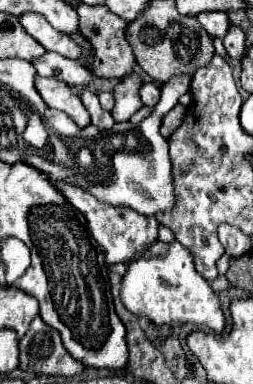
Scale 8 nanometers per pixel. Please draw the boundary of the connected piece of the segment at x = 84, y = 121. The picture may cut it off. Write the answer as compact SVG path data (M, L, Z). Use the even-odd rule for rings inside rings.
M36 75L34 83L36 83L36 89L42 95L46 105L50 105L50 107L54 107L58 111L64 111L80 127L90 125L90 115L88 115L86 107L82 105L80 97L64 81L58 81L56 77L38 77Z

